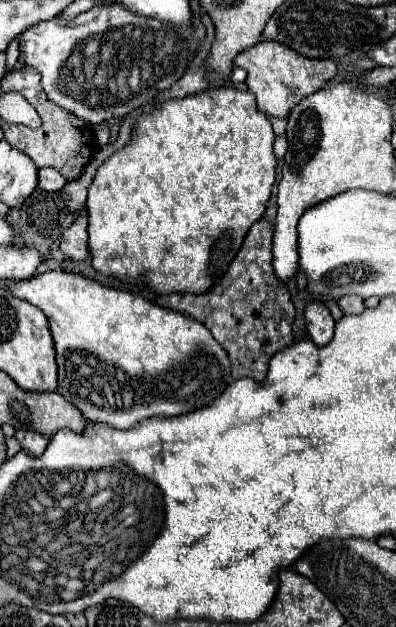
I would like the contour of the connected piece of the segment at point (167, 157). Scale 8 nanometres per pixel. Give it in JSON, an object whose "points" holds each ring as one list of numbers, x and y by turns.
{"points":[[221,86,211,88,195,96,187,96,181,100,165,100,157,104,151,112,143,112,135,118,135,126,131,132,131,142,111,154,99,168,93,178,93,184,89,186,87,196,87,216,89,216,89,252,91,252,91,264,97,272,105,276,117,276,121,280,131,282,143,282,157,294,171,294,171,292,191,292,201,294,207,292,211,286,219,282,219,278,225,274,227,266,235,258,247,230,251,224,255,224,267,206,267,200,271,196,271,188,275,182,275,166,277,158,273,156,273,140,275,134,271,130,271,122,265,114,261,114,255,106,255,96,247,90,237,90,233,86]]}

